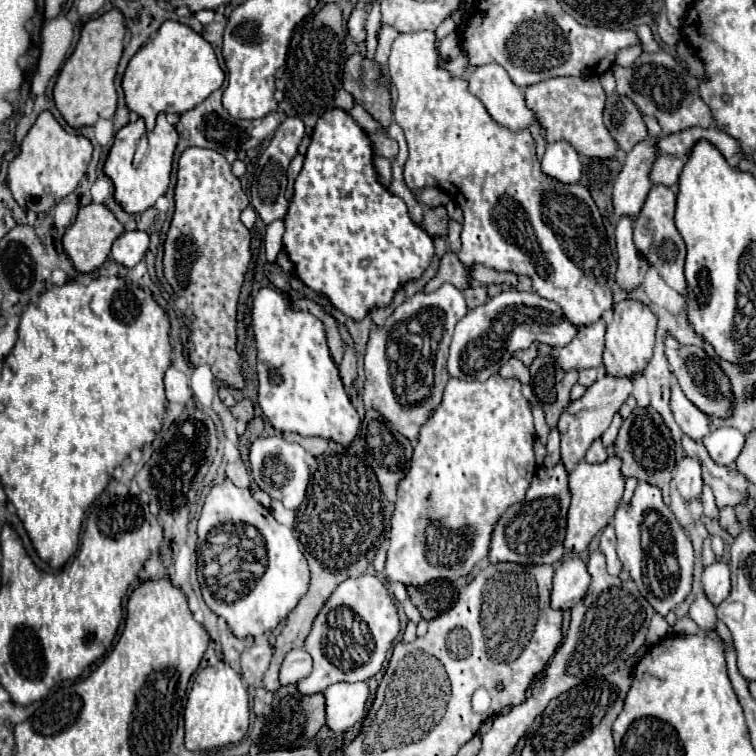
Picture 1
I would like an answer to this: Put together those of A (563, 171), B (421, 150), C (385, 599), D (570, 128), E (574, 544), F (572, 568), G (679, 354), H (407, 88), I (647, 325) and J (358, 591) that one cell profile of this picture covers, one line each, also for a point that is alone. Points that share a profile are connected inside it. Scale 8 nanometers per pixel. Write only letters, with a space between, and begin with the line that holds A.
A
B H
C J
D
E
F
G
I

